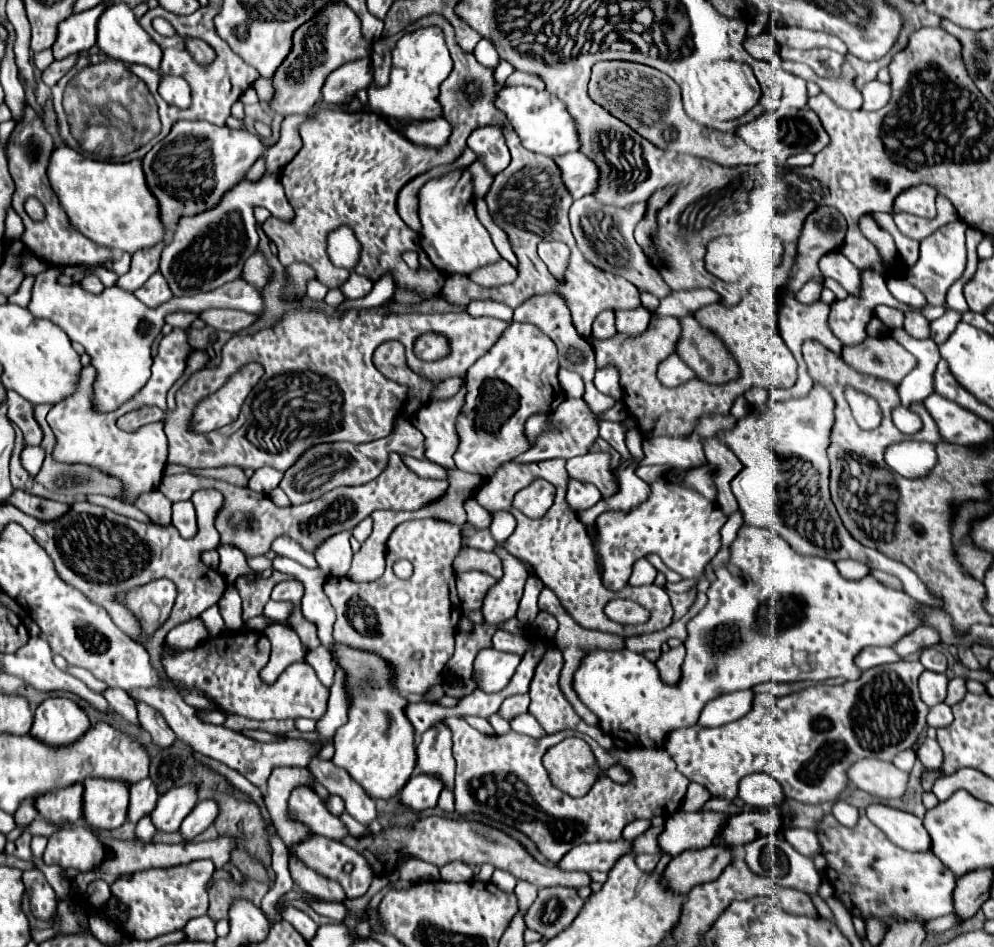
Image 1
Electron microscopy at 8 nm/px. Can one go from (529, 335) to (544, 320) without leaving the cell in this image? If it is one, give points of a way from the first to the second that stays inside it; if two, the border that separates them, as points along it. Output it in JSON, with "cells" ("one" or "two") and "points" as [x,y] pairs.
{"cells":"two","points":[[513,321],[532,324],[553,340],[558,348],[560,369]]}

